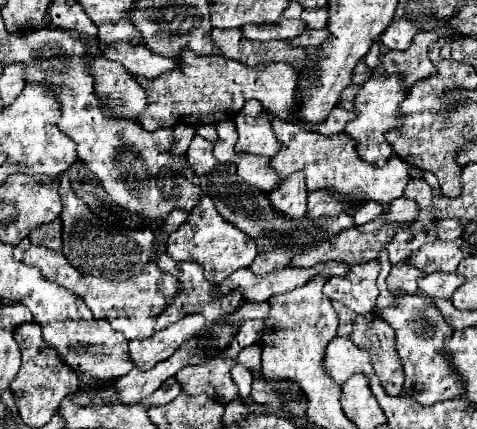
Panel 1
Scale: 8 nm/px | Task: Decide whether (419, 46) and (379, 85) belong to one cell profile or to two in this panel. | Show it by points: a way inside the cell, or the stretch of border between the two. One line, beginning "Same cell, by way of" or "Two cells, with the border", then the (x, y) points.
Two cells, with the border (387, 75), (400, 75), (404, 79), (405, 89), (407, 91)

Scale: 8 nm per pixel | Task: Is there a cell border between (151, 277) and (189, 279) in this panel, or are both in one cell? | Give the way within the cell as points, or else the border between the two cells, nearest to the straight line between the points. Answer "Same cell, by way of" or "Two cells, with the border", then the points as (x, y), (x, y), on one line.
Two cells, with the border (157, 317), (164, 311), (165, 305), (168, 305), (169, 301), (176, 297), (180, 289), (180, 280), (173, 274), (162, 272), (158, 268), (156, 260)

